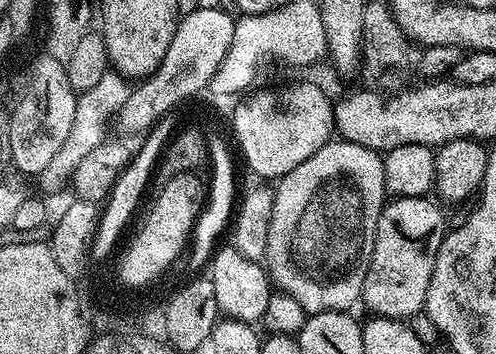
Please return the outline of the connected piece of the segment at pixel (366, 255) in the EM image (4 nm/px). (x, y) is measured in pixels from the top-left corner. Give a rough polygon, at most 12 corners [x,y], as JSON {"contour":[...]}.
{"contour":[[331,139],[277,178],[265,260],[307,315],[353,310],[379,150]]}

